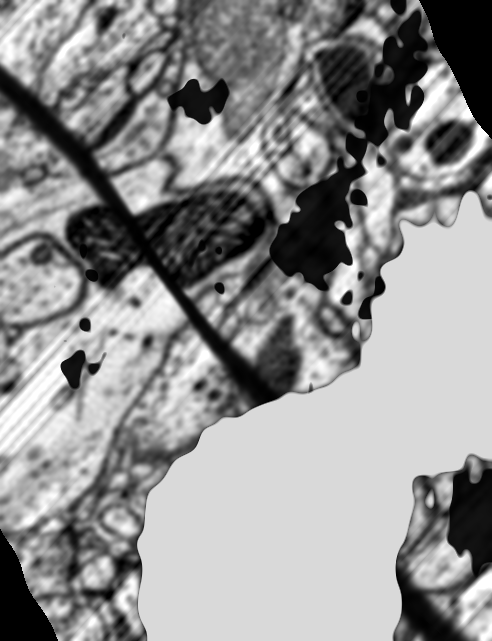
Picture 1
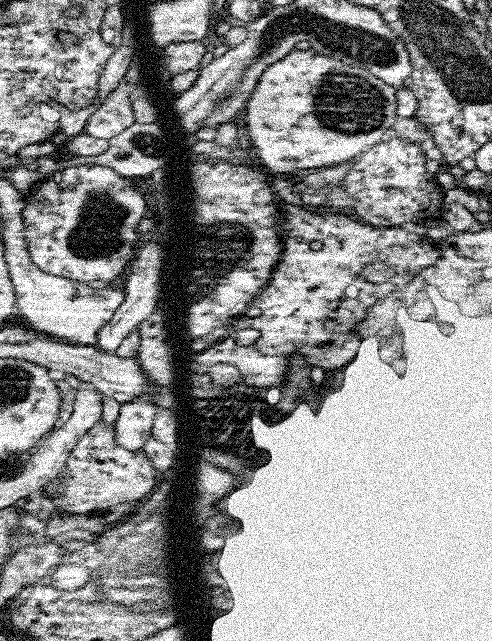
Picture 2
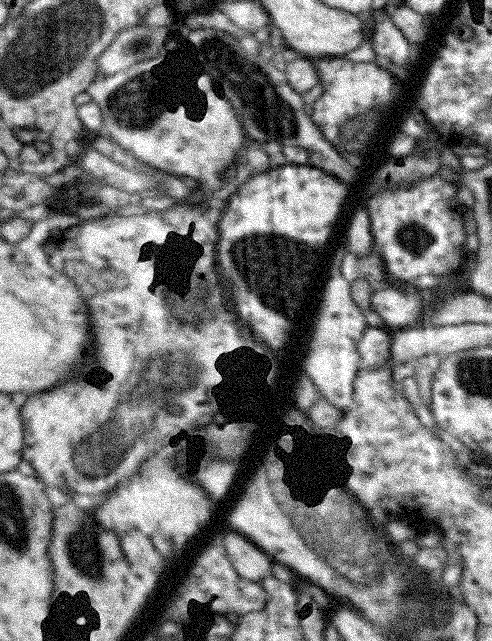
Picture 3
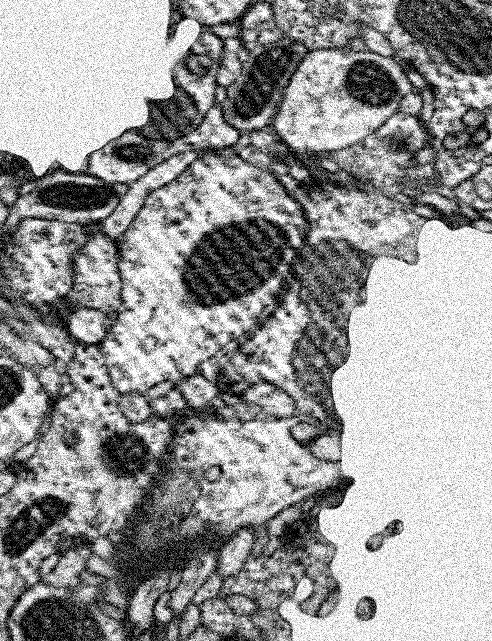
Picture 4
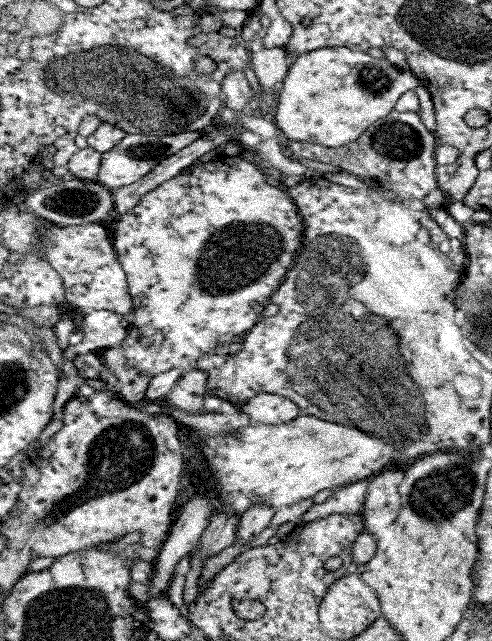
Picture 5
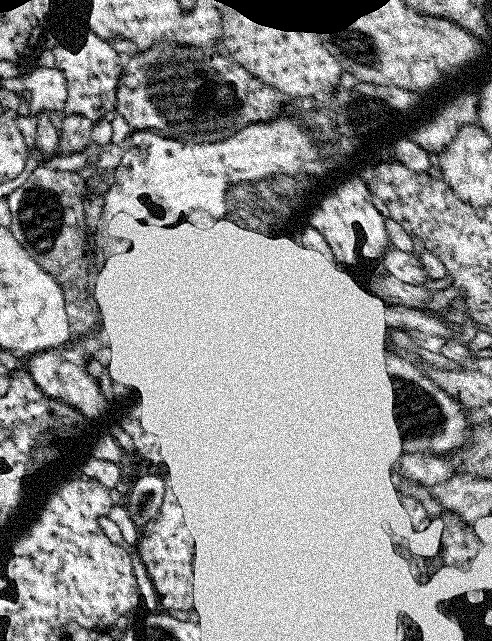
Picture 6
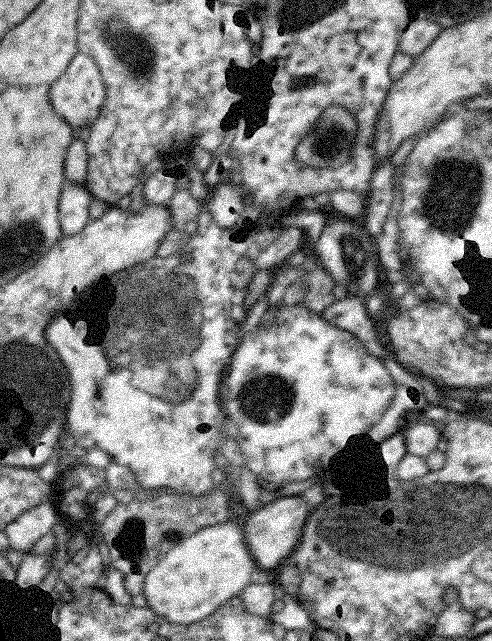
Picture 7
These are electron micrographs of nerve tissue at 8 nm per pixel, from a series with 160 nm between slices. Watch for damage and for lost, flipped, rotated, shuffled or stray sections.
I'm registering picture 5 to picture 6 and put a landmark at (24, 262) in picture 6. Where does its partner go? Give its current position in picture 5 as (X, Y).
(360, 111)

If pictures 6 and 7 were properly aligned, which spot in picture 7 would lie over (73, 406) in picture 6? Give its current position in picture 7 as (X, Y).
(309, 519)

